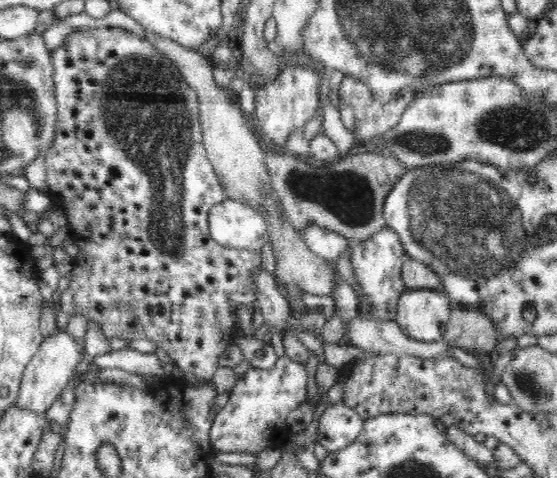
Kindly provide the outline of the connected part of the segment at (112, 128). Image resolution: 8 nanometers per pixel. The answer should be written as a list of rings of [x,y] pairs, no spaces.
[[[99,27],[74,31],[60,47],[50,50],[50,55],[54,68],[54,97],[58,109],[58,125],[56,125],[55,141],[52,142],[50,150],[45,152],[45,171],[49,194],[58,209],[67,217],[70,236],[78,246],[74,267],[69,275],[70,285],[59,295],[61,307],[68,317],[80,313],[84,319],[97,321],[107,340],[117,337],[126,343],[135,339],[154,342],[158,348],[166,351],[182,372],[192,373],[202,382],[211,381],[219,369],[218,355],[221,355],[228,345],[233,344],[236,319],[234,311],[240,305],[255,302],[256,294],[251,275],[260,269],[261,260],[257,257],[261,254],[226,247],[210,235],[208,211],[212,205],[222,203],[227,195],[218,183],[219,179],[203,144],[196,92],[185,82],[180,70],[145,37],[122,28]]]

